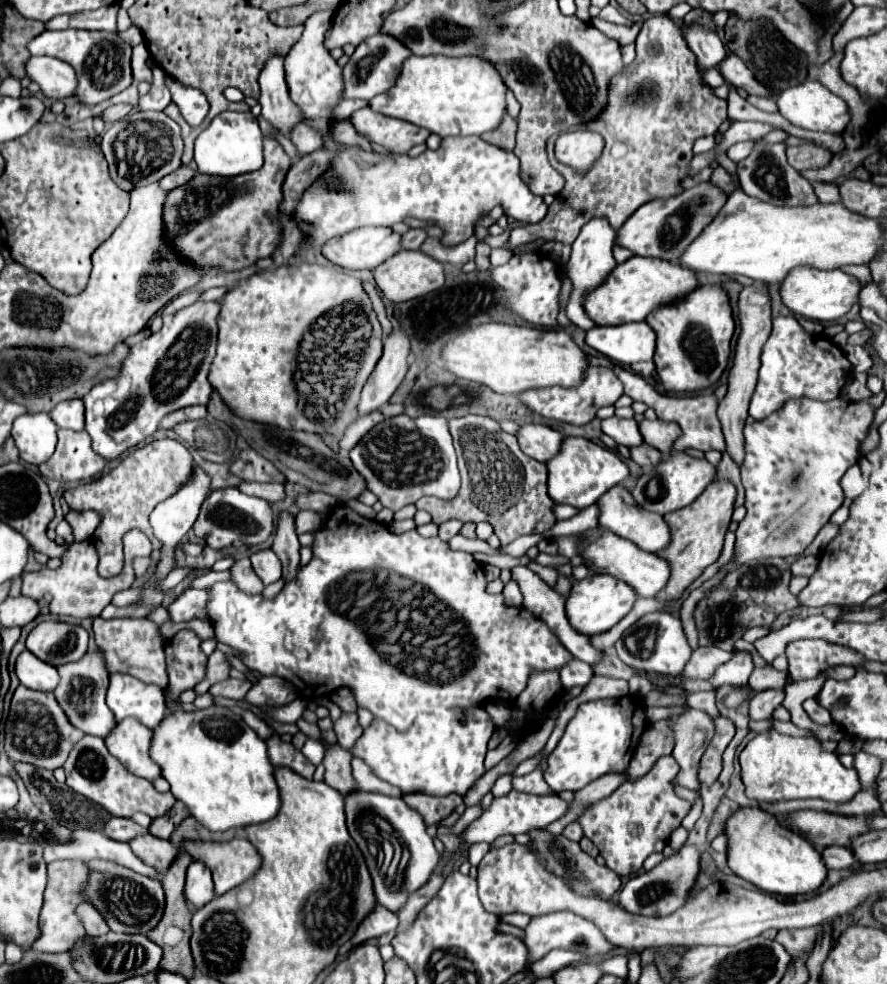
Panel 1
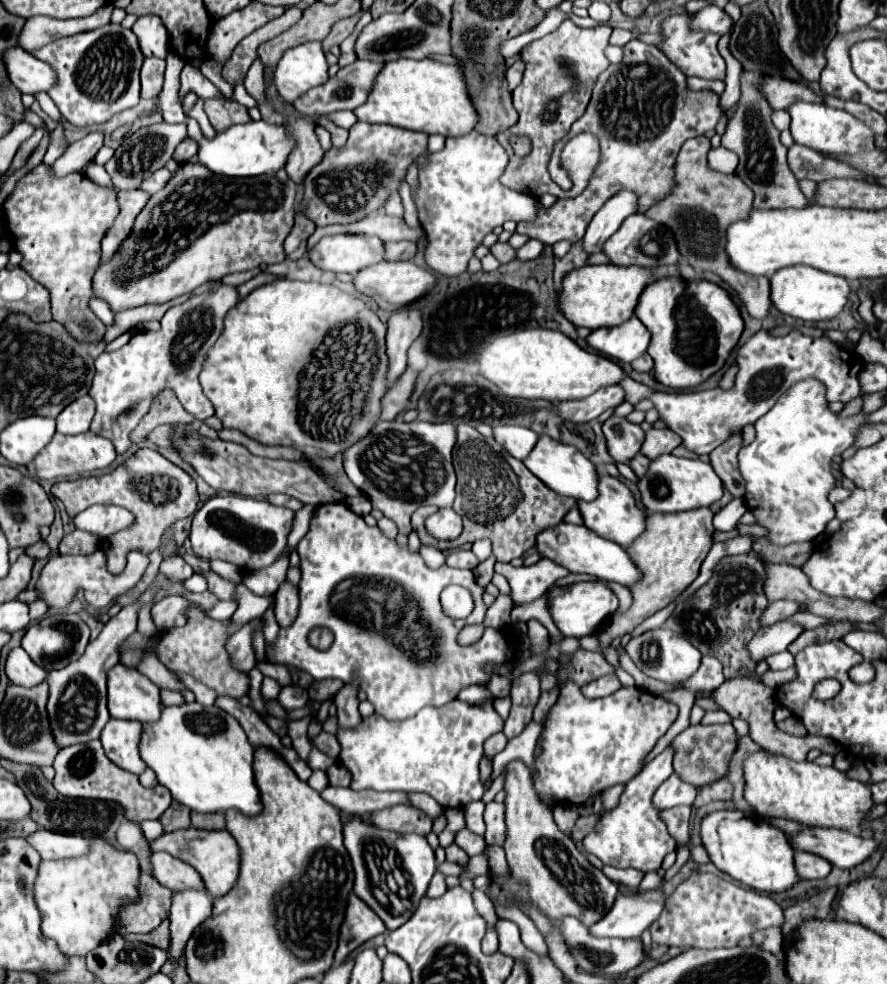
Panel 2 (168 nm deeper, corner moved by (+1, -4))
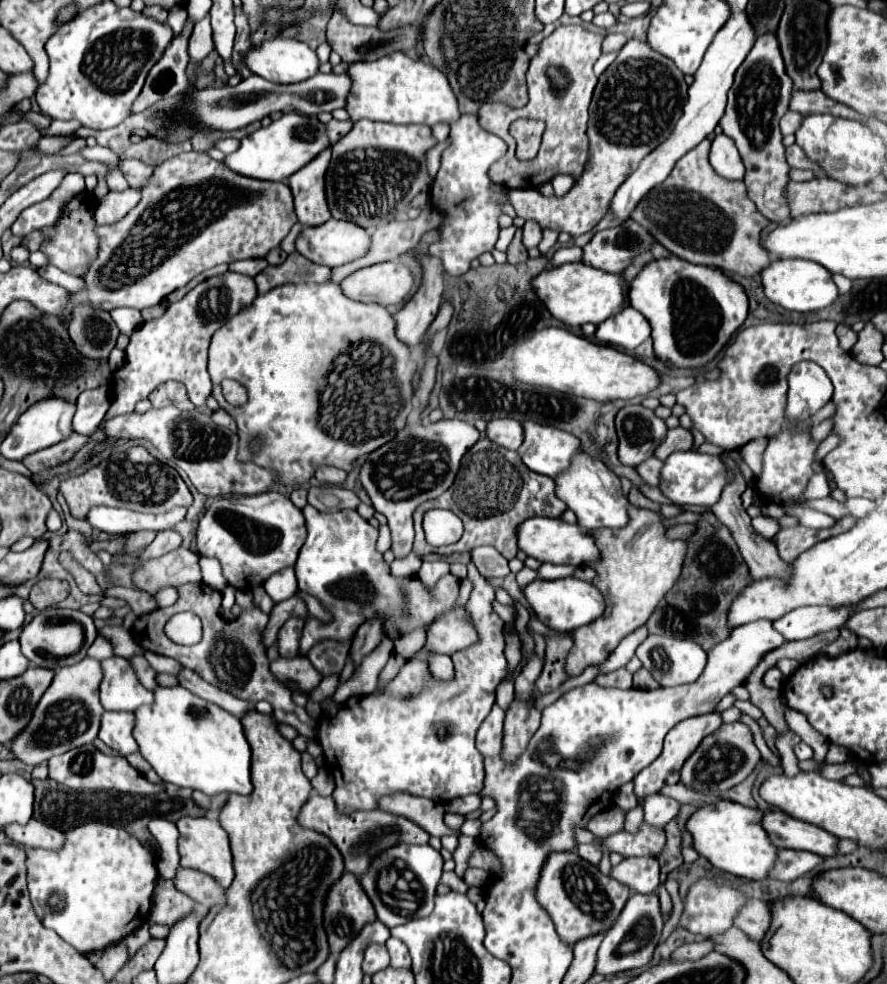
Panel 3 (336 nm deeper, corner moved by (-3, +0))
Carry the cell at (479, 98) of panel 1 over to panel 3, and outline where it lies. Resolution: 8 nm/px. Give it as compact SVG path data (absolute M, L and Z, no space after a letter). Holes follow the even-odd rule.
M404 52L388 54L374 62L352 62L346 70L352 78L352 90L348 92L346 112L350 118L390 122L390 124L428 124L454 122L460 116L456 96L446 76L430 64L408 58Z

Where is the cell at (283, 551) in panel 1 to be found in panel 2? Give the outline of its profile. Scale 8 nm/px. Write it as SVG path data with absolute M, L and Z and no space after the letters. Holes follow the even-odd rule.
M284 580L280 584L280 588L276 590L276 606L274 606L274 614L280 626L288 626L298 612L298 588L294 584L290 584L288 580Z

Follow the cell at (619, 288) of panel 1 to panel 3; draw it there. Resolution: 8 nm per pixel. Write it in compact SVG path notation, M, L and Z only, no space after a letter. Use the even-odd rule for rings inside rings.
M570 262L540 272L532 278L532 290L538 292L538 298L544 302L548 312L566 326L582 326L586 322L598 326L628 306L628 282L620 274L608 274L584 266L582 262Z

